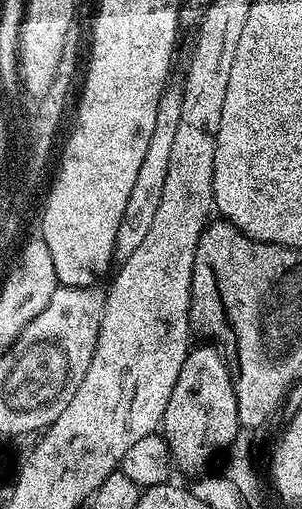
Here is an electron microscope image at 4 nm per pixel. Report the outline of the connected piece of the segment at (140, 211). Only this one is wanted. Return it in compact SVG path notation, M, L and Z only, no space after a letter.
M171 81L163 88L158 101L157 118L153 125L153 134L150 137L150 149L147 151L138 170L137 180L133 190L129 193L125 213L122 215L121 225L117 229L113 259L116 264L124 263L133 255L134 250L145 241L145 236L153 225L153 216L157 205L160 204L161 193L164 192L165 174L168 173L170 150L173 149L174 138L177 137L177 128L181 123L182 102L184 91L182 82Z

